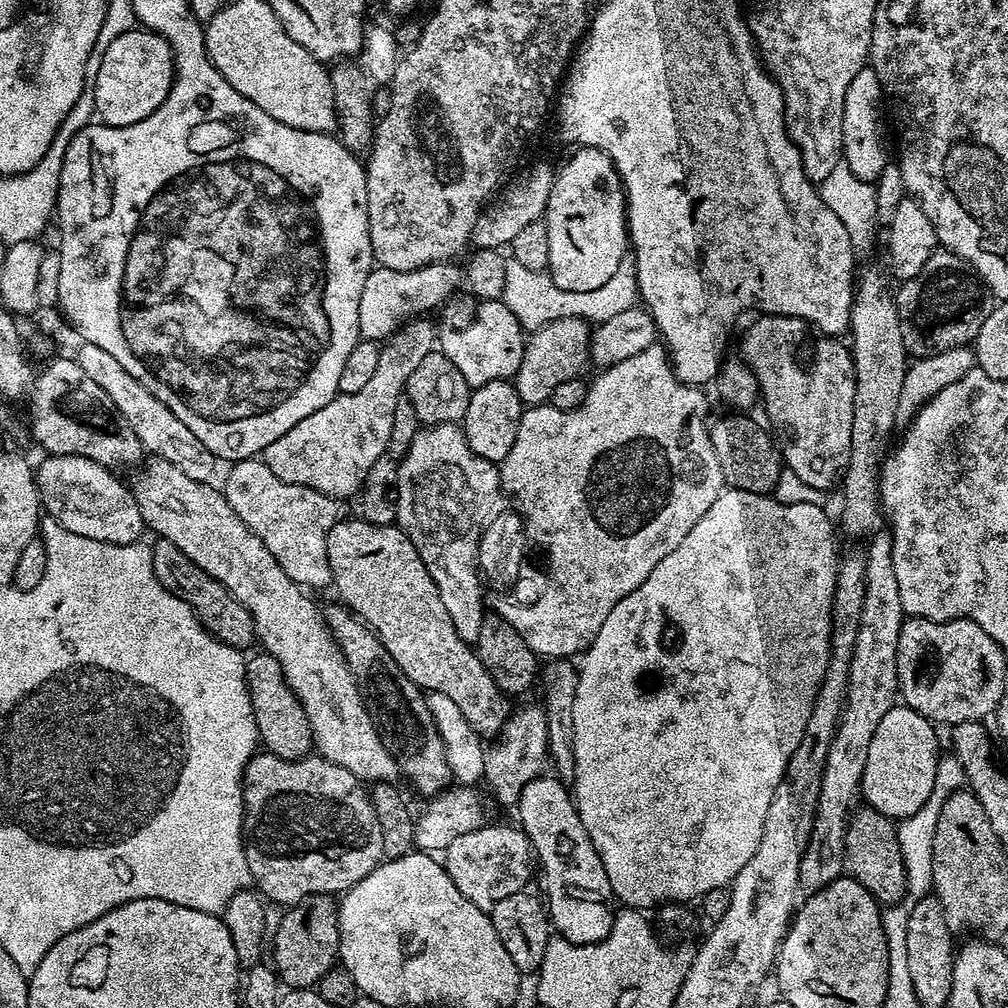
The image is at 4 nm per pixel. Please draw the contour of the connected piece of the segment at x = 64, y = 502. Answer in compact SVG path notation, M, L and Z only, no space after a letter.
M49 455L35 469L43 511L70 534L94 538L107 544L135 544L146 532L136 493L119 480L117 473L98 462L81 456Z

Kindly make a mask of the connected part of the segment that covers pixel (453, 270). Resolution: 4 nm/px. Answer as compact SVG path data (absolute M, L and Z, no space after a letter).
M441 262L405 272L395 272L379 266L373 267L366 278L366 286L362 286L362 298L358 298L360 340L375 342L387 340L409 320L435 313L437 309L453 299L461 288L462 268L461 265L456 265L456 262Z

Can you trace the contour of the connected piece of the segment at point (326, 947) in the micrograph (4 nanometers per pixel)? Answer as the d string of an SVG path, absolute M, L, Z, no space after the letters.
M307 896L301 904L293 904L280 920L280 925L275 925L274 940L276 936L276 961L274 967L283 983L289 989L312 988L319 985L322 977L332 968L337 967L340 955L340 917L338 904L332 896Z

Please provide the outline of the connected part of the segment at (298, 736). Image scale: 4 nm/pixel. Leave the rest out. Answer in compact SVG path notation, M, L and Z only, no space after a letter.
M257 651L256 657L247 661L248 666L248 693L252 698L252 713L256 718L256 728L260 732L259 743L267 751L274 753L283 760L302 760L309 755L314 748L311 722L307 718L306 710L299 697L296 696L295 689L292 688L284 671L282 662L274 658L269 652Z

